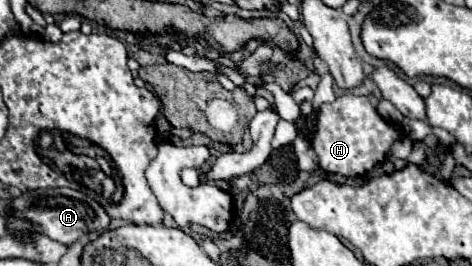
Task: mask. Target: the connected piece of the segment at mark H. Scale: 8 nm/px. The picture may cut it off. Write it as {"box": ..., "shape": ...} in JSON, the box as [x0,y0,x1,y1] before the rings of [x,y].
{"box":[312,94,398,176],"shape":[[[344,94],[332,104],[322,104],[318,110],[318,132],[312,138],[312,148],[318,154],[322,170],[342,176],[362,176],[386,158],[398,136],[398,130],[382,120],[366,96]]]}

